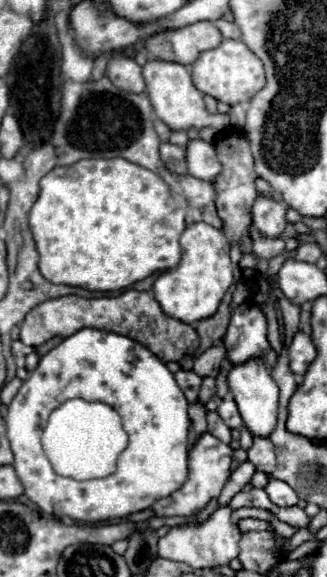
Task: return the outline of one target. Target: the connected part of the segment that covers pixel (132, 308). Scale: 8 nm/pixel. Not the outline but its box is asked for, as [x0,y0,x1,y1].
[20,290,198,362]

